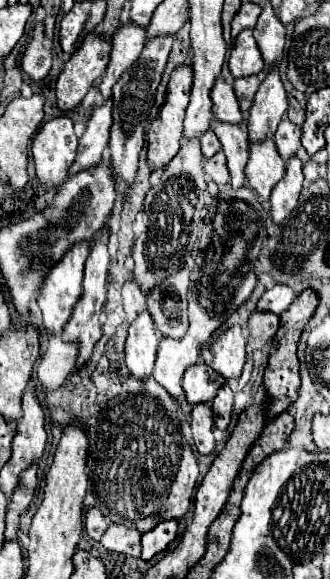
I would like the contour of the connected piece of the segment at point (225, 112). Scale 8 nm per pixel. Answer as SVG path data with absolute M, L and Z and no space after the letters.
M218 78L210 90L210 98L212 98L212 114L214 118L222 120L222 122L242 122L242 112L238 106L238 98L234 94L232 84L228 84L226 80Z

